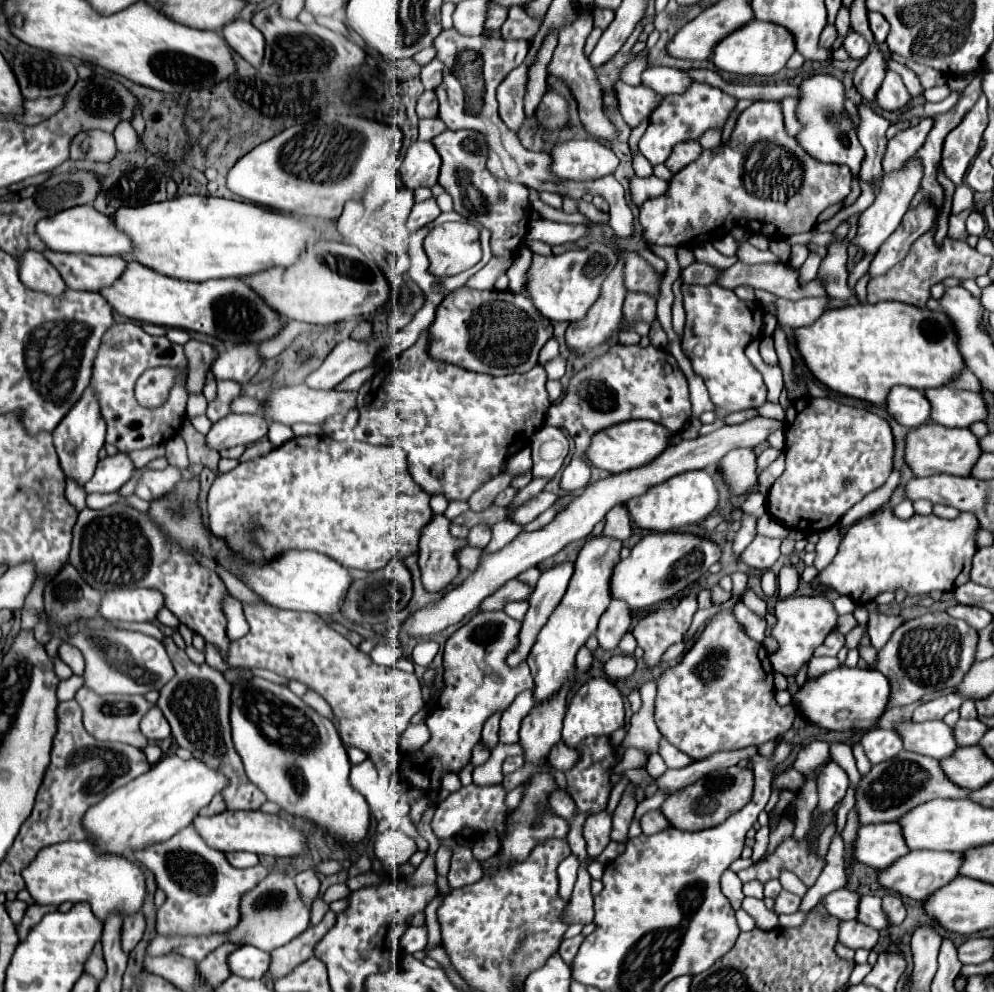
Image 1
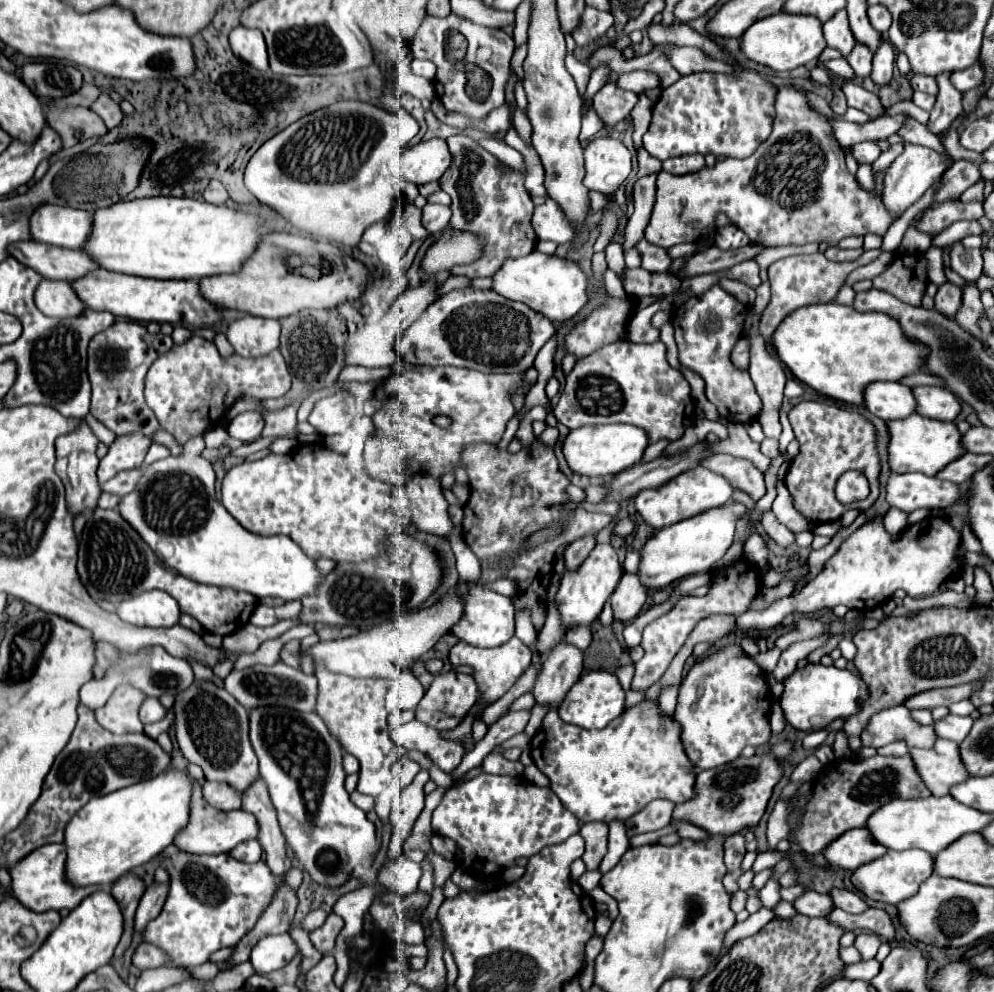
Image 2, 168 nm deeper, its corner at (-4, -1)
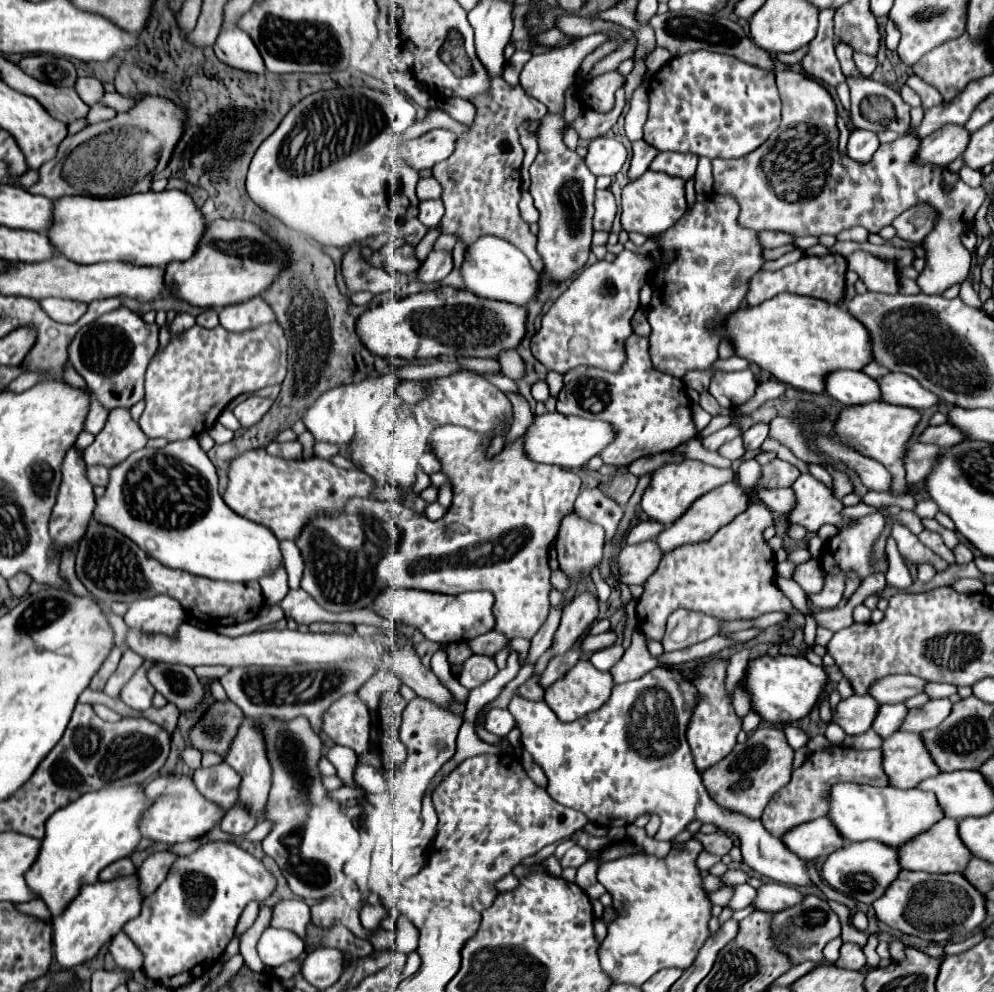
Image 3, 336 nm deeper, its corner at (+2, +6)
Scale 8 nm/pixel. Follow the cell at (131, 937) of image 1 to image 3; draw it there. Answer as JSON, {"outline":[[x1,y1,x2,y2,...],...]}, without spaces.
{"outline":[[155,852,141,864,137,874,139,874,139,890,141,890,143,898,153,894,157,890,157,886,161,886,161,882,167,876,167,870,175,862,175,858,177,856,171,852]]}

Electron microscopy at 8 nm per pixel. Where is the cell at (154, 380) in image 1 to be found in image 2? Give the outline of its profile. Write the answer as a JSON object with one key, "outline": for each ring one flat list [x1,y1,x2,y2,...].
{"outline":[[193,335,181,345,173,345,171,351,161,355,147,373,145,381,145,401,155,413,161,429,173,435,177,445,185,445,189,439,203,435,207,429,219,425,225,411,241,397,249,395,255,399,283,397,291,387,291,375,287,371,285,359,279,349,263,357,241,357,229,355,221,357,217,347]]}

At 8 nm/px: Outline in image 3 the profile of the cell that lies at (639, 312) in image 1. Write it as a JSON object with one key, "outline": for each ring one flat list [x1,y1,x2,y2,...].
{"outline":[[759,232,757,240,763,248,777,248,777,246,783,246,783,244,791,244,793,236,783,234,783,232]]}

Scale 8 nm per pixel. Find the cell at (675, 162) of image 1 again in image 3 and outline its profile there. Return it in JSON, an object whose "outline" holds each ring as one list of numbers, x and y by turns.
{"outline":[[659,152,657,158,651,162,651,170,665,172,679,178,693,178,697,168,697,156,695,154,683,154,683,152]]}

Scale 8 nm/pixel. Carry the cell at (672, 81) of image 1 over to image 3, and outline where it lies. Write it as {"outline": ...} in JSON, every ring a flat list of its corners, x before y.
{"outline":[[617,70,597,76,587,88,579,88,577,96,583,104,597,108,601,112,609,112,613,108,613,96,617,88,625,86,625,76]]}

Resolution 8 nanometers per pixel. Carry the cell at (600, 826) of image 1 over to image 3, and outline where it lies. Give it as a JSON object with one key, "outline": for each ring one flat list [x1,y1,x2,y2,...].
{"outline":[[573,846,573,848,567,850,567,854,563,856,561,866,563,866,563,868,567,868,567,866,579,868,579,866,583,866,587,860,589,860,589,852,587,852,585,848,581,848,581,846]]}

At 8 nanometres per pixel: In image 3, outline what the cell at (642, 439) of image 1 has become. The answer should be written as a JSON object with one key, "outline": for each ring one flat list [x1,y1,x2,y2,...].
{"outline":[[547,412,535,416,533,424,525,432,525,452,535,462,557,464,571,470,581,470,593,456,599,456,617,438,615,428,609,422,587,420,581,416,563,416,559,412]]}

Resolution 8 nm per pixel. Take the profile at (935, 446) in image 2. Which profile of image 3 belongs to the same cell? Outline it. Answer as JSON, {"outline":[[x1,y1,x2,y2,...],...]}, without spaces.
{"outline":[[879,400,879,402,845,408,837,420,837,436,843,440,843,444,851,446,853,450,861,452,863,456,881,462,893,474,891,495,899,495,905,491,905,486,907,486,905,450,909,448,919,422,921,422,919,410,913,410,907,406,895,406,895,404]]}

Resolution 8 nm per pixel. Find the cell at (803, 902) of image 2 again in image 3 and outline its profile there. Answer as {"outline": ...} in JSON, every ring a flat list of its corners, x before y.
{"outline":[[769,880,765,886,757,890,757,898,753,904,757,906,757,910,763,910,763,912,781,912,785,908,799,904,803,898,805,896,797,888]]}

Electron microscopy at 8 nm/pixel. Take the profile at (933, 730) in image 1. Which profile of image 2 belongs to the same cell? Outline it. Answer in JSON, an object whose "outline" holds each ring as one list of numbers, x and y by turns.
{"outline":[[903,705,883,709,875,715,871,715,867,727,861,733,863,747,883,747,895,739,905,739,909,747,931,747,935,743,937,735,933,733,933,727,919,727,917,723,911,723,911,715]]}

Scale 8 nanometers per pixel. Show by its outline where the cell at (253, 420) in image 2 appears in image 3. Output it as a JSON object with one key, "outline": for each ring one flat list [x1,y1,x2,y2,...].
{"outline":[[247,398,245,402,235,406,233,414,245,428,249,428,249,426,257,424,257,420,263,418,263,414,271,408,271,404,273,404,273,400,269,400,269,398]]}

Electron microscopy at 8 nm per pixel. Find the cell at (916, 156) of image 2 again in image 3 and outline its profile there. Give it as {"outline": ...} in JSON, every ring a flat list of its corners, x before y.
{"outline":[[947,124,937,132,925,136,919,142,919,150,915,154,915,164,931,164,931,166,947,166,955,158,959,158,969,142,969,132,965,126]]}

